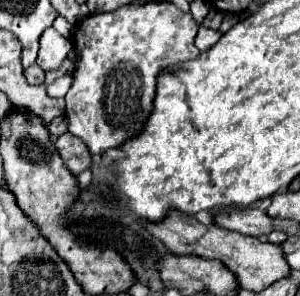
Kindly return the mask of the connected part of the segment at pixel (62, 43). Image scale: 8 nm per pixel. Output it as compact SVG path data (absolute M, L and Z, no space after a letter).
M46 28L40 36L40 50L38 50L38 66L42 70L58 68L60 62L70 54L72 44L68 38L58 34L54 28Z

